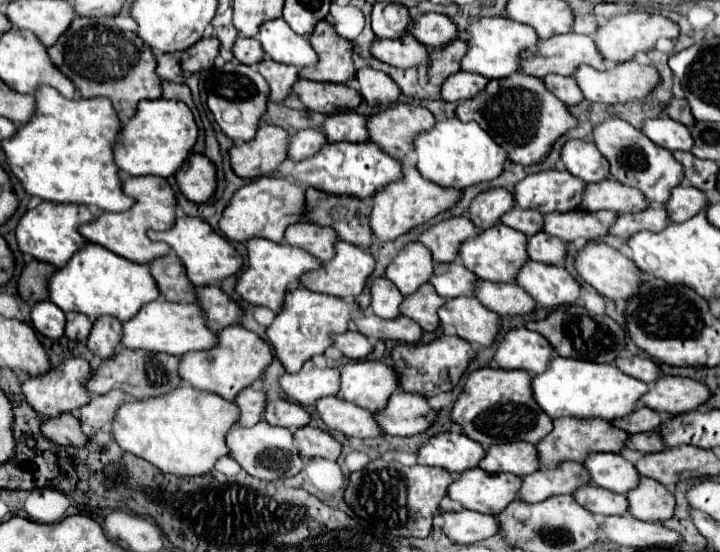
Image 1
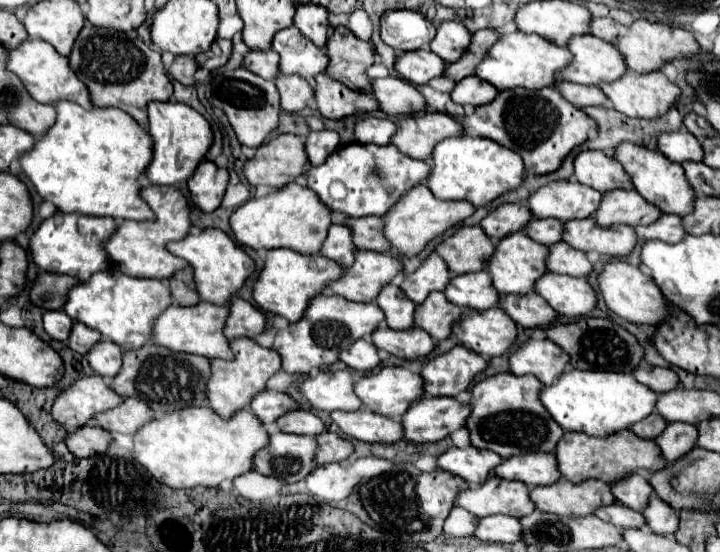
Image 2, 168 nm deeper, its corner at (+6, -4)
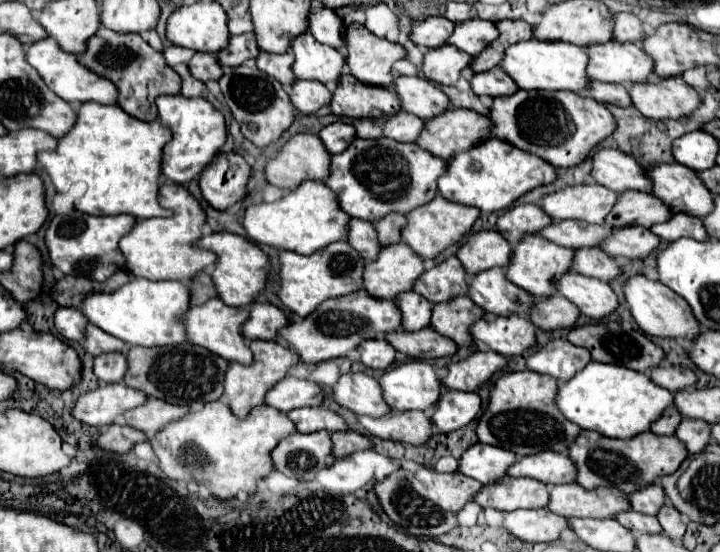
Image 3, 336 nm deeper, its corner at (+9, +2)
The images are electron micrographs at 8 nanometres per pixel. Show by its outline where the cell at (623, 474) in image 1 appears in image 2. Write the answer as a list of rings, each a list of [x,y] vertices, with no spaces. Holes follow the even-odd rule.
[[[631,474],[625,482],[613,484],[611,492],[623,506],[641,512],[641,510],[647,508],[653,488],[647,482],[647,478],[643,478],[641,474]]]

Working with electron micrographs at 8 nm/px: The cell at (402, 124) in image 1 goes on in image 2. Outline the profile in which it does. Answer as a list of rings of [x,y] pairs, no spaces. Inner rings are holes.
[[[427,112],[423,116],[395,118],[399,132],[393,136],[393,144],[407,156],[429,160],[435,144],[451,136],[463,136],[465,128],[457,118],[441,112]]]

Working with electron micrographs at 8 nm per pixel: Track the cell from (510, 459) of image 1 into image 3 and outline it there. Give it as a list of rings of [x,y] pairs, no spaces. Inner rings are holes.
[[[538,452],[518,458],[506,472],[508,476],[528,476],[542,484],[568,484],[576,478],[572,460],[558,452]]]

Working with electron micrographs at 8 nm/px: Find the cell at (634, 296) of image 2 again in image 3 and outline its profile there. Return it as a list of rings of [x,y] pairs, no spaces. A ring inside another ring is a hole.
[[[636,274],[622,284],[622,290],[624,290],[624,298],[630,306],[632,318],[636,320],[640,330],[644,330],[646,334],[660,336],[660,338],[686,338],[686,340],[690,340],[700,332],[698,320],[690,312],[690,306],[684,302],[684,298],[680,298],[668,286],[664,286],[656,280],[648,280],[642,274]]]

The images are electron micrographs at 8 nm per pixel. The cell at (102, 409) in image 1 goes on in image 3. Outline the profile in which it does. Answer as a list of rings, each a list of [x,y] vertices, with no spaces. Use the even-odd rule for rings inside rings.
[[[148,398],[148,402],[144,402],[144,406],[138,406],[136,410],[124,412],[122,422],[136,428],[136,430],[146,432],[146,434],[154,434],[164,424],[182,418],[186,412],[188,412],[186,406],[168,404],[158,398]]]

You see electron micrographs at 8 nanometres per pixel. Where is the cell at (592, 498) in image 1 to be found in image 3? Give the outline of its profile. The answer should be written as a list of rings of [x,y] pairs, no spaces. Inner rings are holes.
[[[626,510],[614,516],[622,526],[626,526],[628,530],[636,532],[636,534],[658,534],[662,532],[662,526],[658,524],[656,516],[644,516],[640,512],[634,510]]]

